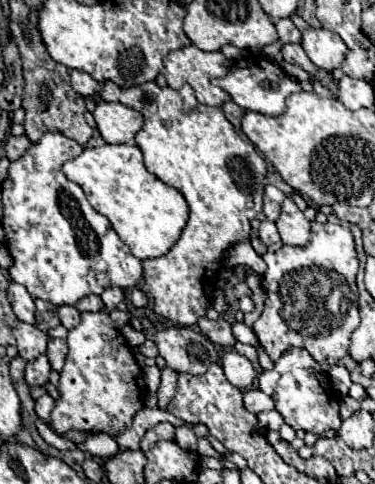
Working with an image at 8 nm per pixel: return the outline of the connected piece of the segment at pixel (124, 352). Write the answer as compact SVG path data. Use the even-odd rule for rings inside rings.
M106 311L82 313L82 321L68 333L68 357L60 371L60 399L52 411L50 429L64 433L68 429L84 429L94 433L116 435L132 423L132 415L144 407L146 383L140 365L130 353L128 341L112 325Z

